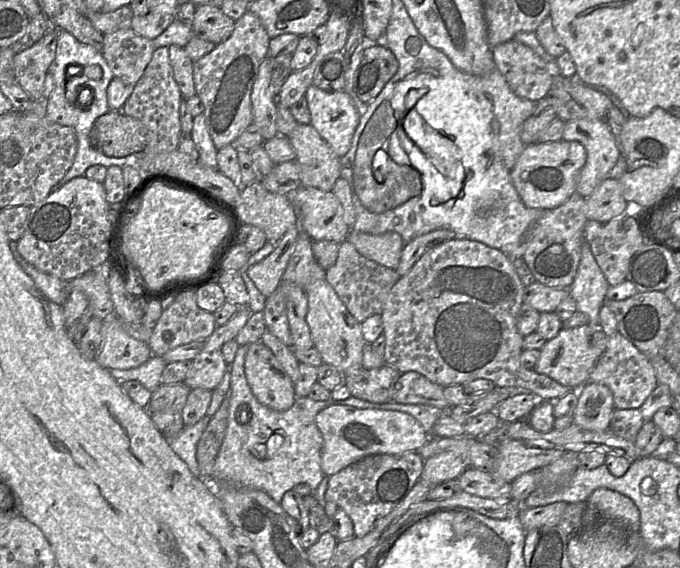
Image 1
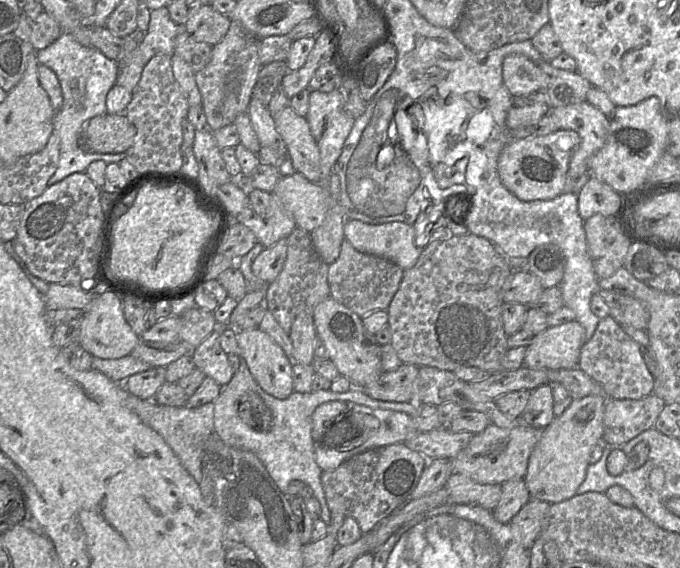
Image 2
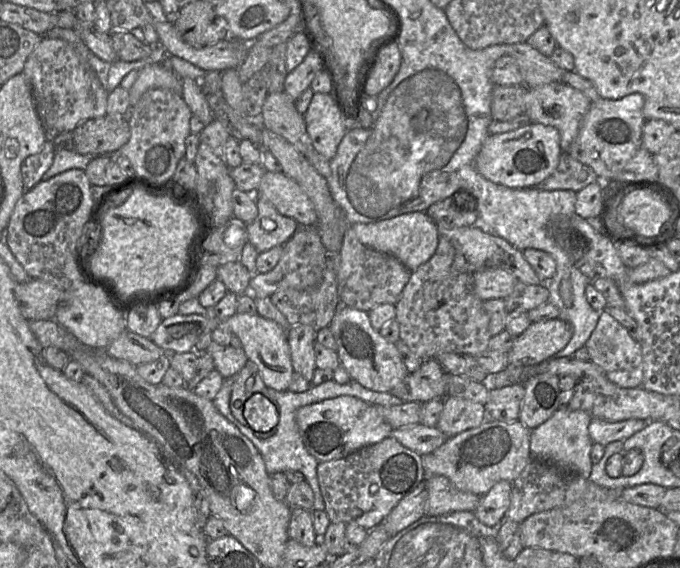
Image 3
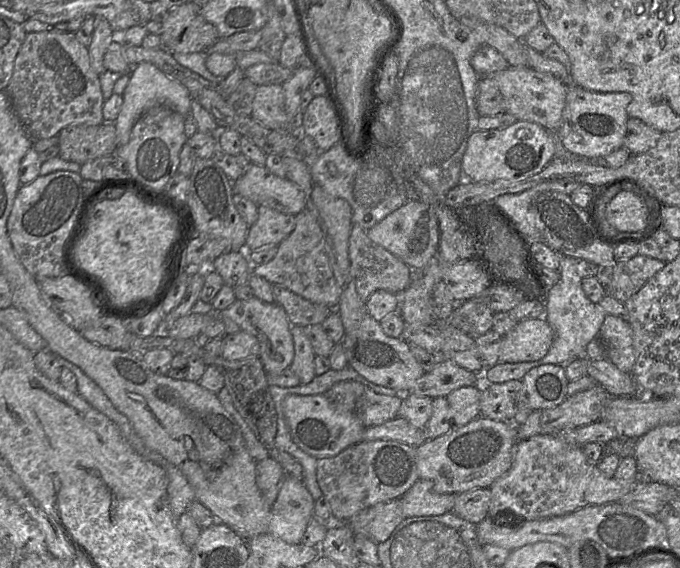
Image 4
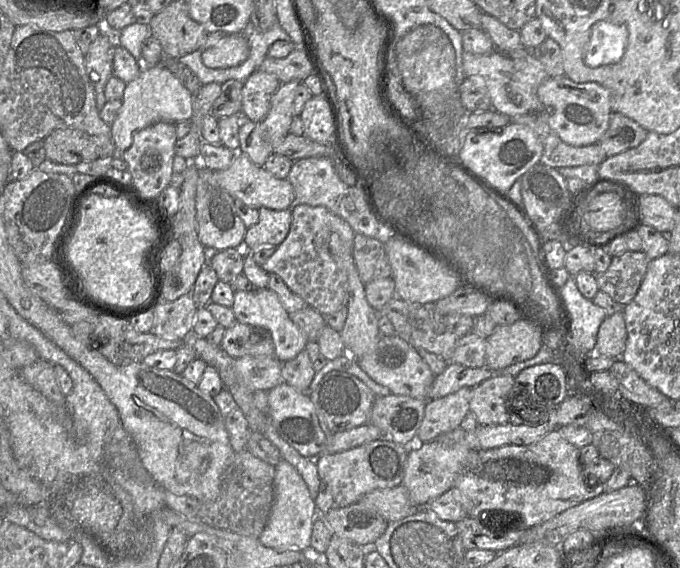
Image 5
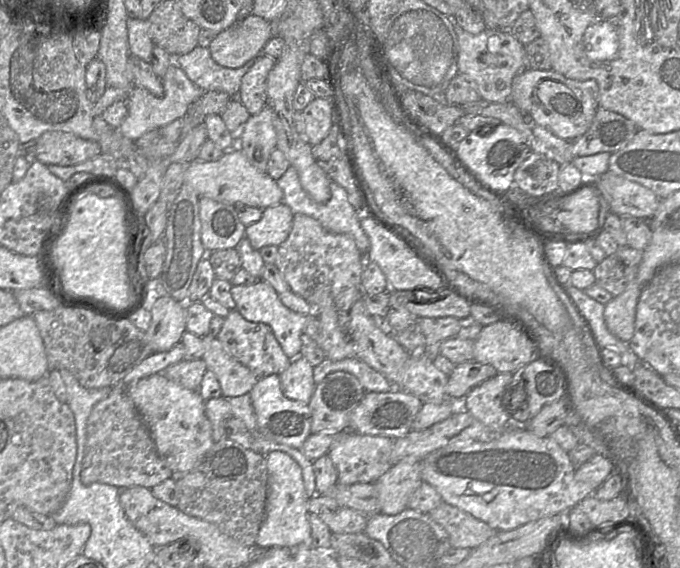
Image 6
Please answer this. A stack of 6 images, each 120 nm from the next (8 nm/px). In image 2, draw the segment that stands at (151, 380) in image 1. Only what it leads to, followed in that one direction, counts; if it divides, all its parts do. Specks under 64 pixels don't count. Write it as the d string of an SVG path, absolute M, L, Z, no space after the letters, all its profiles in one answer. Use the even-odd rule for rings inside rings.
M132 355L119 359L102 359L92 356L91 368L105 374L116 383L124 384L130 376L149 370L151 365Z

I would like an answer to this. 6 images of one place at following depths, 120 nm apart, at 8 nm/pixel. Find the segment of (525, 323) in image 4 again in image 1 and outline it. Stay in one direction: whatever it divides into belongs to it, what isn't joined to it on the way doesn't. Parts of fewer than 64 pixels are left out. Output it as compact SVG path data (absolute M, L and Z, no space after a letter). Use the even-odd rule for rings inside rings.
M589 325L574 328L562 328L558 334L540 349L540 357L534 369L537 373L546 375L570 390L578 390L589 381L589 375L603 354L607 344L607 335L598 327Z

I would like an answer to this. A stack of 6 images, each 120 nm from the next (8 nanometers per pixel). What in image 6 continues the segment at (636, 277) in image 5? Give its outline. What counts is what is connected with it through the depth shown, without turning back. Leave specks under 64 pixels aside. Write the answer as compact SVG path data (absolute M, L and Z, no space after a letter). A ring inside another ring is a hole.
M615 254L608 256L593 270L595 283L613 296L623 293L635 278L638 266L626 265Z

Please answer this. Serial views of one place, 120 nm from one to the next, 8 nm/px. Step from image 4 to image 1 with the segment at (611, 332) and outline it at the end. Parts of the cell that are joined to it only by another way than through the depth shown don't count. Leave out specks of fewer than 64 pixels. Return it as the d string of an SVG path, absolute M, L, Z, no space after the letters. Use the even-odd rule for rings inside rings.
M618 331L607 337L605 351L592 369L589 381L607 386L612 392L614 407L617 409L640 407L658 385L649 359Z

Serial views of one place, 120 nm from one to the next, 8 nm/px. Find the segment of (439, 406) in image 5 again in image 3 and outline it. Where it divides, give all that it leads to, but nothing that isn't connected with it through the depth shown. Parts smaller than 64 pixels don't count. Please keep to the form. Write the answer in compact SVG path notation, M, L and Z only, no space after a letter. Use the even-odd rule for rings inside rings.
M456 396L443 398L443 410L436 427L453 437L485 421L484 405Z

